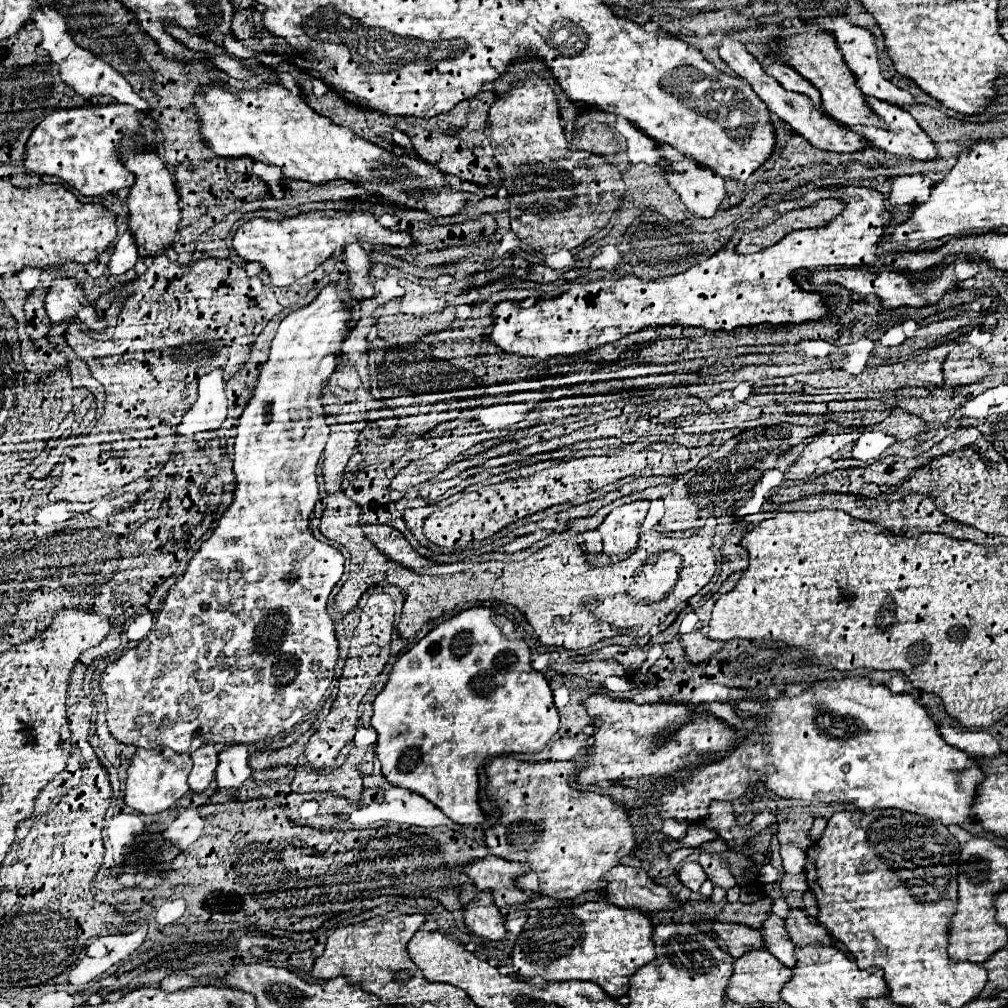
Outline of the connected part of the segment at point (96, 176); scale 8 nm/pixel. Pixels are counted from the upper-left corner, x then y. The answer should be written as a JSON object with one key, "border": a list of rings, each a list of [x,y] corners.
{"border":[[[83,105],[73,109],[53,109],[31,133],[25,145],[25,171],[29,175],[57,175],[67,185],[75,187],[83,195],[99,197],[105,193],[117,193],[119,189],[133,185],[133,173],[121,167],[115,147],[123,137],[141,131],[145,143],[155,147],[155,133],[139,125],[141,113],[131,105]]]}

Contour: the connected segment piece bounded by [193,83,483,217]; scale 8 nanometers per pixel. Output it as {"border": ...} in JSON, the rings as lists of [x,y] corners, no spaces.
{"border":[[[261,83],[257,89],[251,89],[251,91],[247,91],[247,89],[235,91],[235,89],[225,89],[225,87],[221,87],[221,85],[205,85],[199,93],[195,93],[193,109],[195,109],[197,117],[199,117],[199,135],[201,135],[201,141],[205,141],[205,145],[211,147],[215,155],[219,155],[219,157],[241,157],[241,155],[247,155],[247,157],[251,157],[251,159],[255,159],[255,161],[263,161],[263,163],[281,167],[283,175],[289,177],[289,179],[303,179],[303,181],[309,181],[309,183],[315,183],[315,185],[321,185],[321,183],[327,183],[327,181],[333,181],[333,179],[349,179],[349,181],[353,181],[353,183],[357,183],[357,185],[363,185],[369,193],[383,195],[383,199],[387,199],[389,203],[395,203],[395,205],[401,205],[401,207],[413,207],[413,209],[427,209],[427,211],[431,213],[431,217],[455,215],[459,209],[463,209],[463,205],[475,203],[475,201],[479,201],[479,199],[483,197],[483,189],[481,189],[481,193],[453,191],[453,189],[447,185],[447,177],[449,177],[449,175],[437,171],[437,167],[433,167],[431,163],[425,163],[425,161],[421,161],[421,159],[411,159],[409,155],[401,155],[401,157],[399,157],[399,155],[395,155],[395,153],[391,153],[391,151],[385,151],[385,149],[377,147],[375,143],[369,143],[369,141],[357,137],[351,129],[341,127],[341,125],[335,125],[329,117],[319,115],[319,113],[317,113],[315,109],[311,109],[301,97],[293,95],[289,89],[285,89],[285,87],[279,85],[279,83]]]}

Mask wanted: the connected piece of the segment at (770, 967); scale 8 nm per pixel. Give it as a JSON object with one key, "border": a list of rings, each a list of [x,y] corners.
{"border":[[[767,949],[745,953],[735,961],[733,969],[733,977],[727,985],[727,997],[741,1005],[757,1001],[779,1003],[779,993],[793,975],[793,971]]]}

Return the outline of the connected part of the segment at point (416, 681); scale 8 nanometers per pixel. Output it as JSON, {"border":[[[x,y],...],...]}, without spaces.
{"border":[[[471,607],[471,609],[459,611],[451,619],[439,623],[413,649],[409,649],[405,655],[401,655],[397,659],[397,663],[393,665],[393,671],[389,675],[389,681],[387,681],[385,689],[373,701],[373,719],[371,719],[371,725],[373,725],[373,729],[379,735],[375,753],[377,753],[377,759],[381,761],[383,775],[387,777],[387,781],[397,785],[397,787],[405,787],[405,789],[409,789],[413,793],[423,795],[427,801],[431,801],[451,821],[455,821],[459,825],[479,825],[479,823],[485,823],[487,815],[479,807],[479,767],[483,763],[487,763],[489,759],[501,755],[501,753],[535,753],[535,751],[541,751],[549,743],[549,739],[557,733],[557,729],[559,729],[559,713],[555,709],[553,693],[549,689],[549,683],[547,683],[547,679],[541,673],[533,671],[529,655],[531,655],[529,647],[527,647],[527,643],[521,637],[517,637],[513,623],[507,617],[493,613],[487,607]]]}

